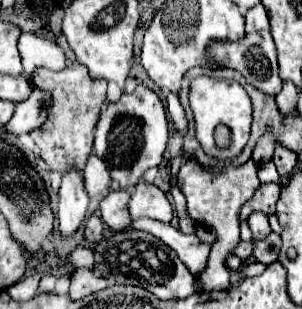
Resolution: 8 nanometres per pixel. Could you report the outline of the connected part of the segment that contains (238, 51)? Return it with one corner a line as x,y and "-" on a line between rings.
261,31
261,33
253,33
253,35
245,35
241,41
235,43
213,43
209,45
209,55
215,61
221,61
225,67
239,71
249,85
253,85
257,91
275,97
281,91
281,79
277,75
277,51
275,51
275,43
271,39
269,31

